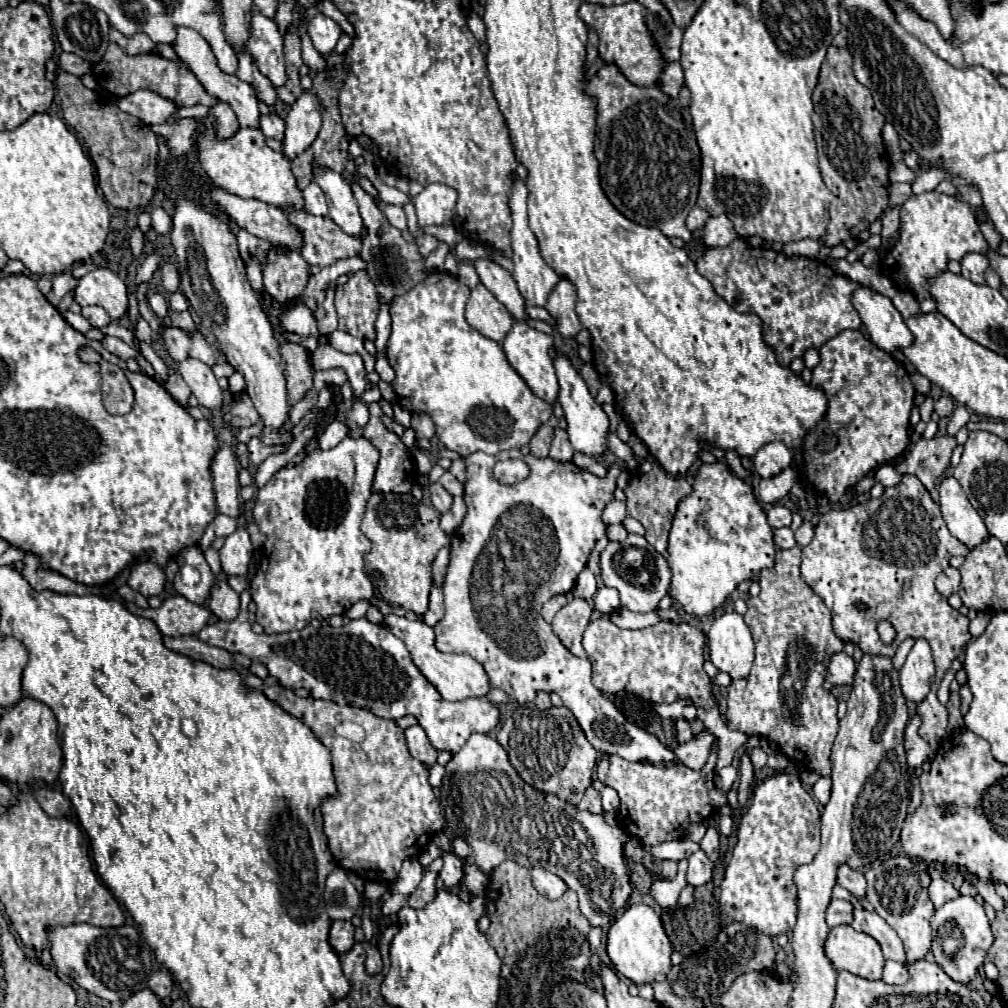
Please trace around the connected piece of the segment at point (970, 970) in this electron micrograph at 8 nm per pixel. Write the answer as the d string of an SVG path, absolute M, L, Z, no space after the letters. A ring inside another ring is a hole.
M958 896L956 900L950 900L942 908L938 908L930 924L934 930L932 954L936 962L952 980L968 984L978 972L978 968L982 966L988 948L992 946L992 932L990 932L990 924L984 914L984 908L976 904L976 900L970 896ZM946 942L952 942L952 952L946 952L946 946L944 946Z

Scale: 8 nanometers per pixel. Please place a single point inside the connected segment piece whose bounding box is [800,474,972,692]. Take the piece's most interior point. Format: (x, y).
(886, 553)

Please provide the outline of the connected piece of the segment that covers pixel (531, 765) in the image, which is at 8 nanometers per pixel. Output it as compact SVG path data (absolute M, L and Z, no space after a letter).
M534 704L520 706L512 718L498 730L498 742L506 750L516 774L532 788L558 796L576 806L592 782L598 752L588 744L582 728L568 708L538 710Z

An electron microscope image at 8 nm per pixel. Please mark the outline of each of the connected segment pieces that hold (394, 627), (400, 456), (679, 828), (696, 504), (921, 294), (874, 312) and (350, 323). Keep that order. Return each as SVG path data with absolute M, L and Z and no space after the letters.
M388 614L386 622L388 630L398 636L406 648L412 654L414 664L418 666L418 670L428 678L428 682L440 692L440 696L448 702L460 702L466 698L482 698L488 696L490 692L490 680L488 674L484 672L484 668L472 660L472 656L464 656L464 654L444 654L440 650L436 650L434 646L434 632L430 626L426 626L422 620L408 620L396 614Z
M378 402L370 404L370 422L364 426L364 438L368 438L380 452L380 464L374 476L374 492L410 492L416 484L416 468L410 460L410 452L404 442L386 430L380 422L382 408Z
M718 740L714 746L712 746L712 752L706 764L706 772L704 770L690 770L682 764L674 764L674 766L654 766L650 762L628 762L620 756L608 756L604 754L602 760L600 760L600 772L596 772L596 776L610 788L614 788L620 796L620 810L618 810L618 816L620 816L620 822L624 824L626 818L632 820L632 824L638 832L638 838L642 840L644 846L656 846L656 844L662 844L662 842L670 842L670 840L678 840L680 834L694 822L702 822L706 820L708 816L712 816L714 812L720 812L720 808L724 808L724 804L728 804L728 792L720 790L714 782L714 776L716 776L716 760L718 752Z
M722 462L716 464L702 464L696 480L694 480L692 496L684 498L678 504L676 520L672 522L670 542L668 542L668 566L672 570L672 584L670 594L688 614L706 616L714 608L722 606L724 600L736 590L740 582L756 580L764 568L774 566L776 544L774 532L766 522L764 510L758 506L752 488L744 484L740 478L732 476L728 466Z
M936 190L910 196L900 208L900 222L902 228L898 244L882 256L880 270L896 284L896 288L910 290L918 302L932 298L928 280L940 276L950 260L960 262L970 252L988 252L988 242L980 232L970 204L954 196L946 196Z
M862 286L854 292L852 304L862 318L872 344L880 350L896 352L914 344L910 328L906 326L904 318L894 308L890 298Z
M364 270L350 276L336 292L338 328L356 338L374 338L374 322L380 302L376 300L374 284Z

